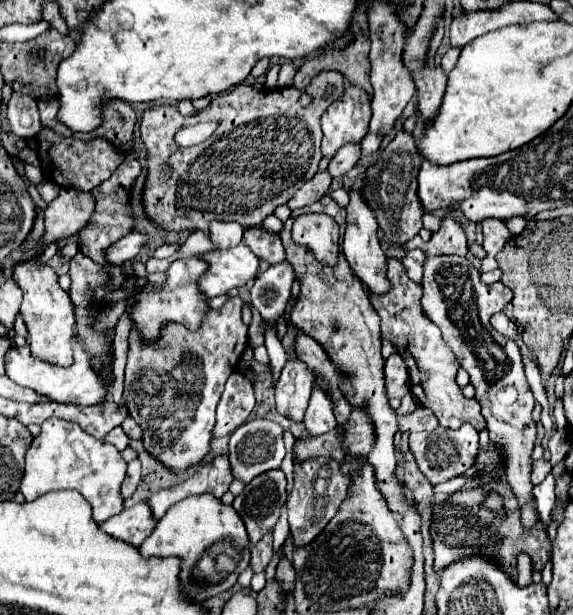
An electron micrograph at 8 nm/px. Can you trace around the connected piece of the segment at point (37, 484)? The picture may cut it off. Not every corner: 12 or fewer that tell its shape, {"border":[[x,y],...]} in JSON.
{"border":[[50,418],[26,452],[20,492],[78,490],[100,524],[124,508],[126,460]]}

